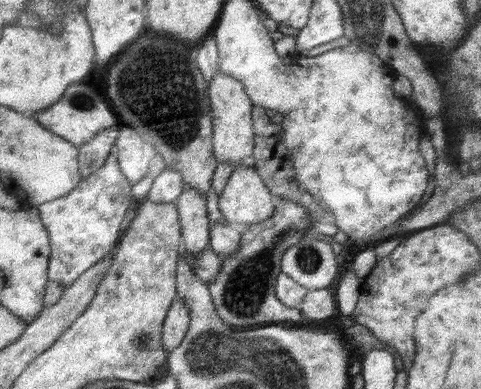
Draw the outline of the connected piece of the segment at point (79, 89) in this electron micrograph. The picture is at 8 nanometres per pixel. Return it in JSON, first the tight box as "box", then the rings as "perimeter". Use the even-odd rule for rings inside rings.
{"box":[33,69,118,148],"perimeter":[[[106,69],[94,70],[89,80],[87,79],[85,82],[69,85],[68,89],[64,92],[64,96],[59,101],[54,102],[47,109],[41,110],[40,114],[35,114],[33,117],[53,134],[61,135],[78,148],[83,143],[91,140],[99,130],[115,127],[118,116],[109,110],[107,102],[101,98],[101,94],[105,92],[103,86],[105,72]],[[95,74],[99,74],[97,78],[101,78],[99,80],[101,84],[95,82]],[[97,90],[101,90],[101,94]]]}

